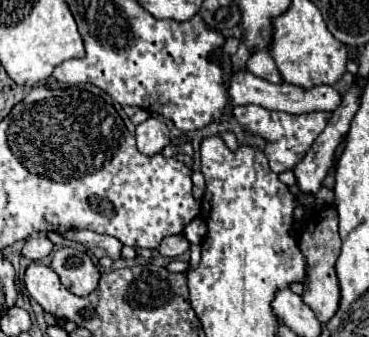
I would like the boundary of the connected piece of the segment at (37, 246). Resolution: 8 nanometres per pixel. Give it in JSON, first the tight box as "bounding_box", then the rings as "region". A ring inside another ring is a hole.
{"bounding_box":[21,236,53,262],"region":[[[39,236],[39,238],[31,238],[25,242],[21,256],[31,258],[33,262],[39,262],[41,258],[45,258],[49,252],[53,250],[53,242],[47,236]]]}

